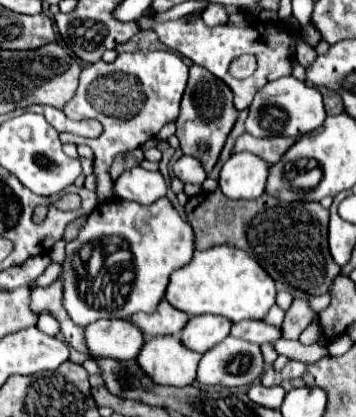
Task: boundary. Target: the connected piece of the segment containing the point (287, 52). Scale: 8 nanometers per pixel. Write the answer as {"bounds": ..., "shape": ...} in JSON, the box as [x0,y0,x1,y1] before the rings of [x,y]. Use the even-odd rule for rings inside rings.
{"bounds":[155,19,295,111],"shape":[[[177,19],[177,21],[167,21],[167,23],[157,23],[155,31],[167,47],[179,51],[181,55],[189,57],[193,63],[209,69],[217,79],[225,81],[235,95],[233,105],[235,105],[237,111],[249,107],[249,103],[253,101],[253,95],[265,83],[275,81],[283,75],[291,75],[291,65],[293,65],[293,59],[295,59],[295,37],[291,35],[291,31],[283,29],[281,25],[249,25],[245,29],[219,25],[219,27],[209,29],[201,19],[195,19],[195,21]],[[243,53],[255,55],[259,65],[257,65],[257,71],[253,73],[253,77],[239,81],[239,79],[233,79],[227,73],[227,67],[229,67],[231,59],[235,59]]]}

